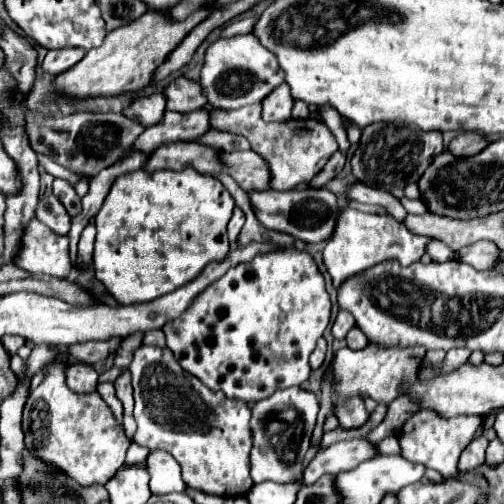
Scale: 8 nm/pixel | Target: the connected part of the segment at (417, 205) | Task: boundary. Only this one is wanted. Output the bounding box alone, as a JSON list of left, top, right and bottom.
[400,197,426,215]

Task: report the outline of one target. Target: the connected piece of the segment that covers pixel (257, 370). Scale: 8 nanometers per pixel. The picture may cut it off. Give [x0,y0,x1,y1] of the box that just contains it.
[162,249,330,405]

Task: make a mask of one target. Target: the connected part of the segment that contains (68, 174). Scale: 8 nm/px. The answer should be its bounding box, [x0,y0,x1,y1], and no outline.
[38,155,82,185]

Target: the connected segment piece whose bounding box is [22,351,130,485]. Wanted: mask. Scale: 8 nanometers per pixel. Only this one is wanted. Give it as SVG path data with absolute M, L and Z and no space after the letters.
M58 351L56 357L42 369L44 379L26 401L22 417L26 449L36 453L46 463L64 469L64 473L82 485L104 485L124 465L130 439L126 437L124 427L116 423L110 407L97 391L78 395L66 385L66 361L60 357L62 351Z

